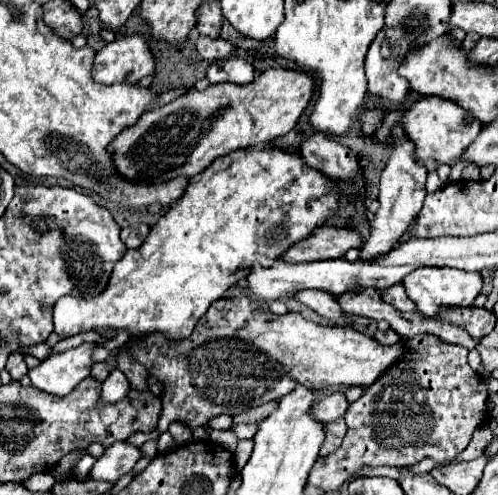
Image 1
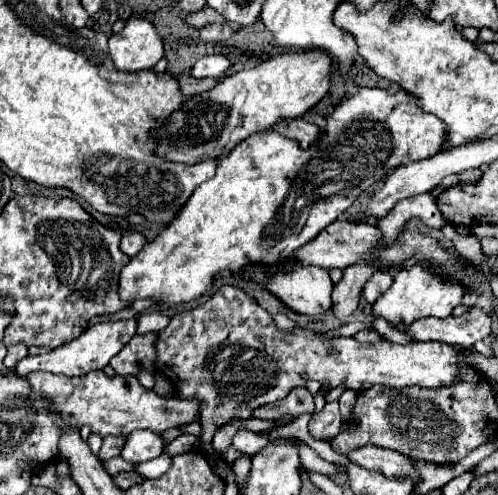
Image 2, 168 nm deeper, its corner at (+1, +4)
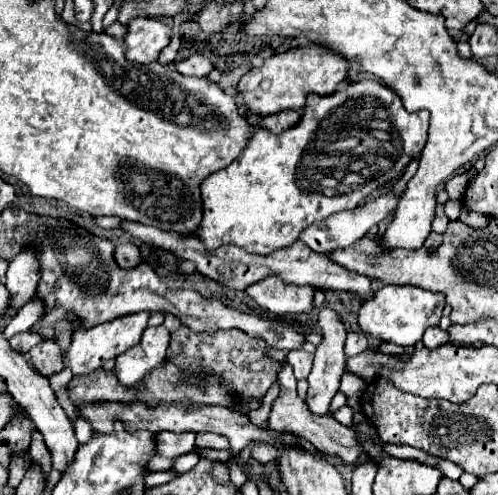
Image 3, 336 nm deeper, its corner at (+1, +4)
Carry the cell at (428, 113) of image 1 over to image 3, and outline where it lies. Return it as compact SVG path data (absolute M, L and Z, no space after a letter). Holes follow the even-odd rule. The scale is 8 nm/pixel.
M377 81L345 83L341 91L327 97L313 93L307 97L301 121L295 127L281 135L257 129L229 167L215 171L201 183L203 221L197 231L189 235L199 237L209 251L223 245L235 245L247 253L261 255L285 249L293 245L311 223L323 221L339 211L355 209L369 193L397 179L407 163L421 153L427 141L427 129L429 111L407 113L397 93Z

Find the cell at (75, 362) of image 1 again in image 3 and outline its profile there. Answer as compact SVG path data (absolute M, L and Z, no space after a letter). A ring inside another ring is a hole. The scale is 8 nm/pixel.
M141 311L141 313L117 317L113 321L95 325L93 329L75 331L71 337L71 345L63 355L63 365L69 367L73 371L73 375L85 375L85 373L91 373L93 369L101 369L105 361L115 359L117 355L125 353L129 347L139 343L141 333L147 327L147 319L149 319L149 311Z

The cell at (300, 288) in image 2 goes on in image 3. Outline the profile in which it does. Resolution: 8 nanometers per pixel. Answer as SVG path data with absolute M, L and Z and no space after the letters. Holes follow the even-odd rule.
M267 277L263 281L257 281L249 285L245 291L249 297L255 299L259 307L279 317L309 311L313 307L313 295L315 295L313 287L287 285L279 277Z

